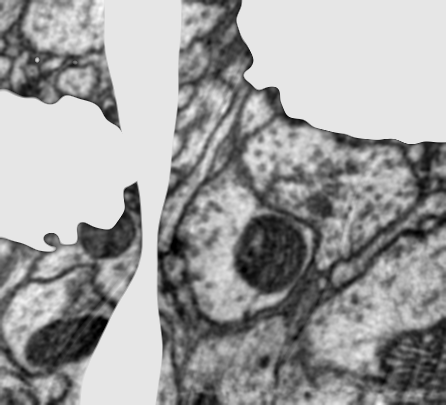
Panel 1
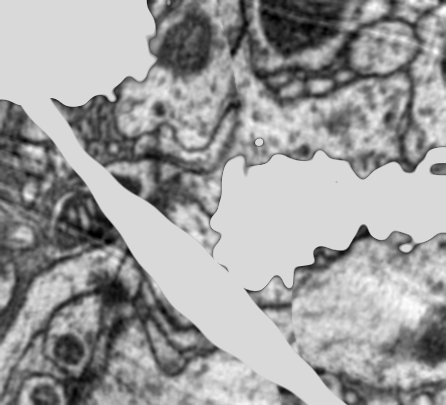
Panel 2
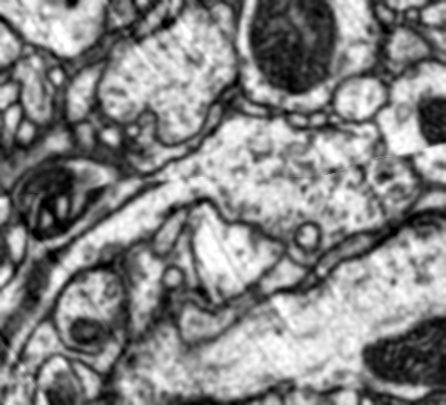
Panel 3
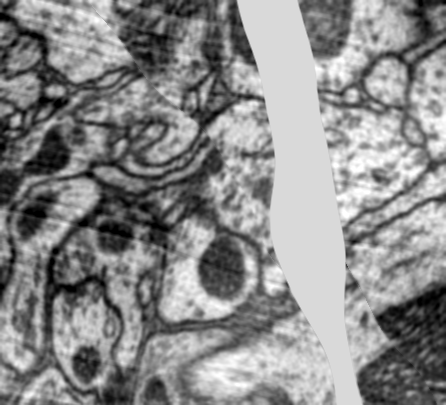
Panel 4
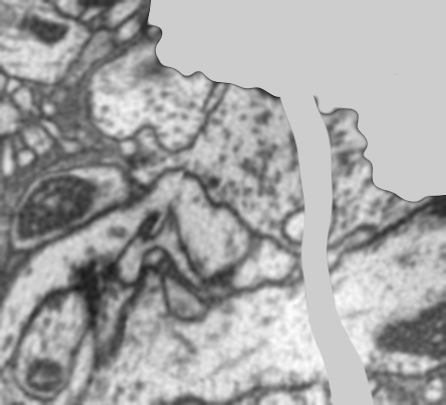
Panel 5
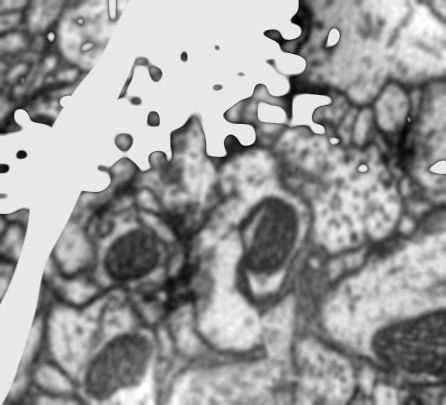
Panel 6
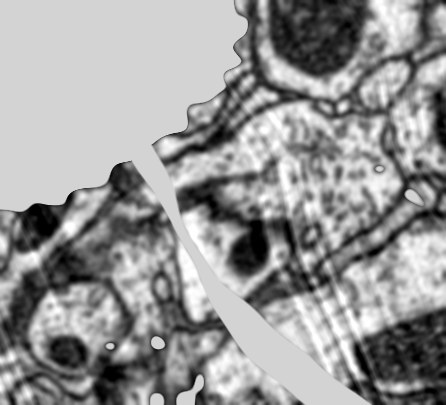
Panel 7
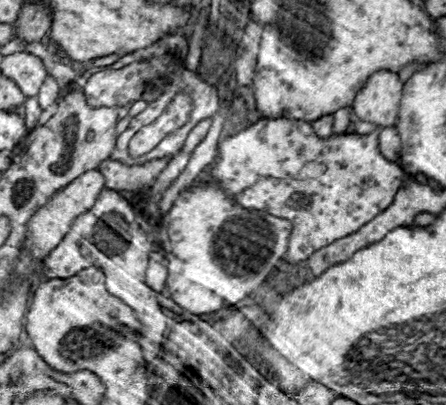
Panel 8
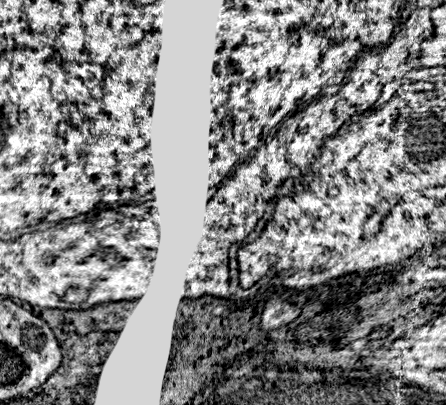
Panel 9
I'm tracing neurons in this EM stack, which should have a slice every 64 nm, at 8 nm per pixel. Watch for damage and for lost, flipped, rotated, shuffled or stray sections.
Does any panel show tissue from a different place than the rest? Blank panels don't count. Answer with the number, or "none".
9

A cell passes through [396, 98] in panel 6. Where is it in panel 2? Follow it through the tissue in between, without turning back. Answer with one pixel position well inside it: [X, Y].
[387, 47]

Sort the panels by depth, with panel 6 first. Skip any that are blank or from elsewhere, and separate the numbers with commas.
6, 1, 8, 4, 7, 3, 5, 2

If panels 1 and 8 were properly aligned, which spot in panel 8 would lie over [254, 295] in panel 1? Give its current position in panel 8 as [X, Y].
[229, 287]

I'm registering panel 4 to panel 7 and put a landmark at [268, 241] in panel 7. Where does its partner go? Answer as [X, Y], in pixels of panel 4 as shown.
[234, 259]

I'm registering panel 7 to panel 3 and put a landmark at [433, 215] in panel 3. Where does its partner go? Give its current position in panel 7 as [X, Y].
[432, 214]

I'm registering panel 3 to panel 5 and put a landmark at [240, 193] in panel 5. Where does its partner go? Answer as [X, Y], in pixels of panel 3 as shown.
[255, 210]

